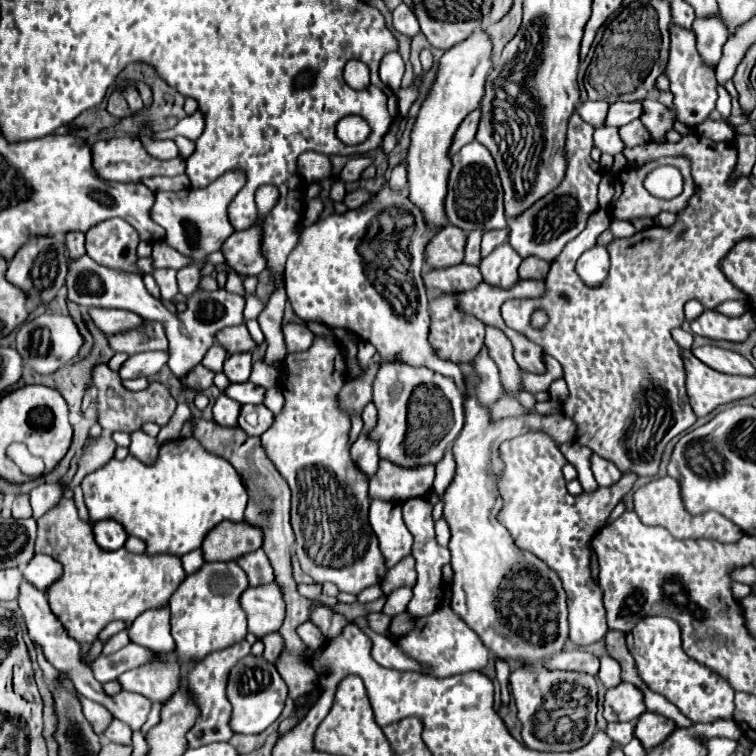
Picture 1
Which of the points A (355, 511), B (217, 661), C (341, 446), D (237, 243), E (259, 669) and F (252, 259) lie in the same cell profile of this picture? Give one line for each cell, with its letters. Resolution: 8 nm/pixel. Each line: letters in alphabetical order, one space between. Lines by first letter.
A C
B
D F
E

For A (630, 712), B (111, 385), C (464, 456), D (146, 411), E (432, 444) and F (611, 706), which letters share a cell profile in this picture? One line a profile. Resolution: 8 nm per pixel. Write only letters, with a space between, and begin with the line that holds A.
A F
B D
C
E

